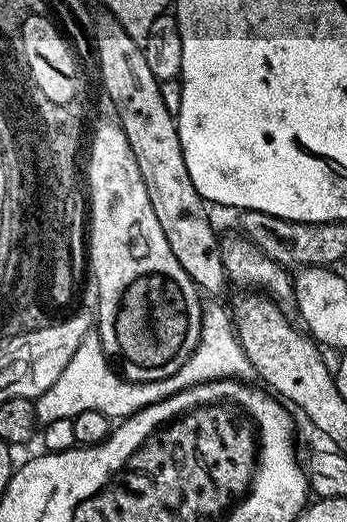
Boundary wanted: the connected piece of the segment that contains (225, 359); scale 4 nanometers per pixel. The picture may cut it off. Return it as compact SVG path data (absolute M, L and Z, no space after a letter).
M208 301L203 307L201 336L197 348L178 372L163 380L137 383L127 381L109 365L98 333L90 332L84 336L76 354L69 360L68 366L61 372L56 383L39 398L34 399L36 419L46 424L62 418L72 419L76 414L89 410L99 411L115 420L122 420L137 410L143 410L149 404L175 395L187 387L195 387L199 383L223 378L254 381L258 374L241 348L234 328L234 319L228 309L222 310L215 302L218 301Z

